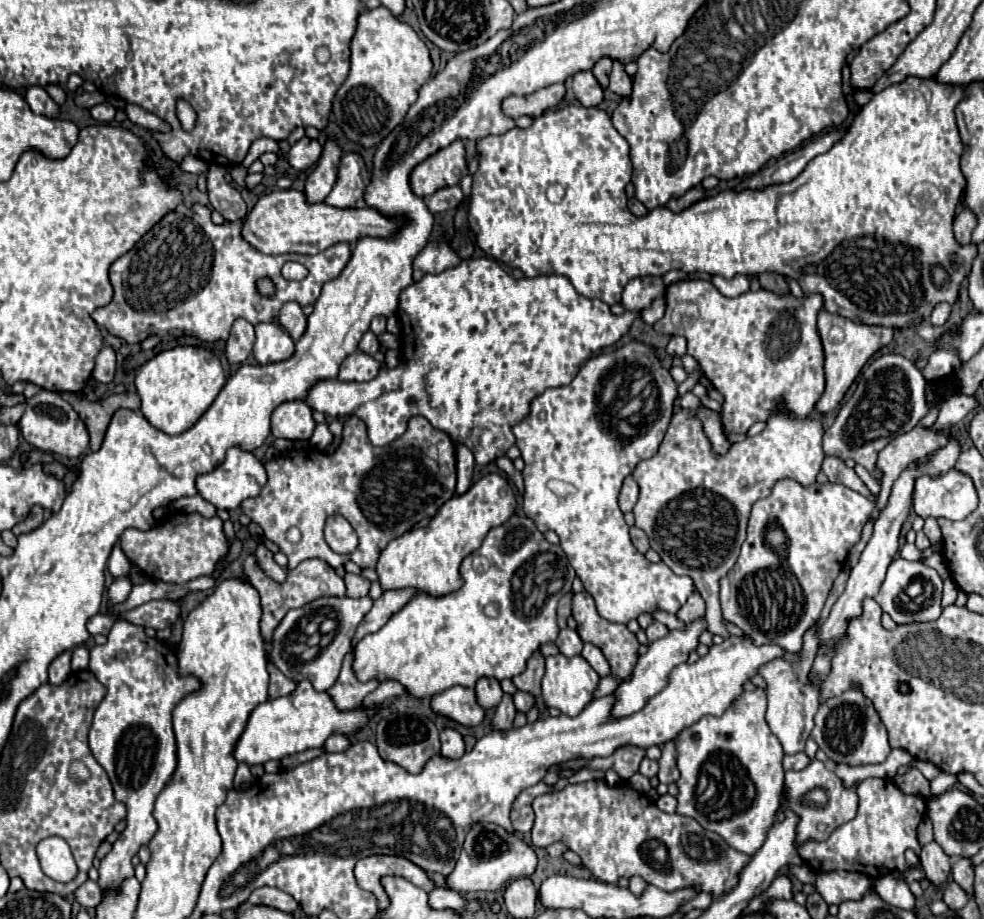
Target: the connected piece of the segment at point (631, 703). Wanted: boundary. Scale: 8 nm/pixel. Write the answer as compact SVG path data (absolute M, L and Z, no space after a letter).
M700 617L700 619L692 621L692 623L688 623L684 629L674 629L674 631L670 631L664 639L652 641L652 643L648 645L646 655L642 655L642 657L638 659L638 663L636 663L636 667L634 667L634 671L632 671L632 679L630 679L628 683L622 683L622 685L614 691L616 703L614 703L612 715L614 715L614 717L632 715L632 713L640 711L652 695L656 695L658 691L662 691L662 689L666 687L666 683L668 683L670 671L672 671L678 663L684 663L686 657L698 647L698 639L700 639L700 635L706 631L706 627L708 627L708 625L706 625L706 617Z

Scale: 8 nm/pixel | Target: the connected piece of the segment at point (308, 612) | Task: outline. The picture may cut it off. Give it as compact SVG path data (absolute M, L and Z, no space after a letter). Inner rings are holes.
M370 595L362 599L350 597L320 597L302 609L292 609L286 613L278 629L274 631L274 649L272 649L272 663L292 681L310 679L316 691L328 691L340 673L340 665L344 655L352 647L352 637L358 623L372 607ZM314 621L314 635L306 635L306 625Z

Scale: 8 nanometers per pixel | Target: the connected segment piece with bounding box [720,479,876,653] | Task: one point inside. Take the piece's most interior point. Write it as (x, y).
(778, 605)

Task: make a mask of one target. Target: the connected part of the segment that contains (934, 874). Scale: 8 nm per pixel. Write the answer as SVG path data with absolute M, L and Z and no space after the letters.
M936 841L922 847L920 863L922 863L922 869L926 871L926 877L934 885L944 883L946 877L950 875L950 857L942 851L942 847Z

